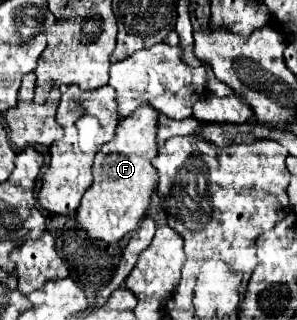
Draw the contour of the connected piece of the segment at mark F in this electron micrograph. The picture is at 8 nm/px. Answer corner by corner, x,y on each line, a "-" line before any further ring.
143,104
139,110
135,110
131,116
119,122
115,140
111,140
97,152
93,164
93,184
85,192
81,206
77,210
77,222
79,222
77,228
85,230
89,238
101,238
113,244
121,240
127,232
135,230
139,222
147,216
147,210
151,206
151,196
153,192
157,192
157,180
159,180
159,174
151,164
151,160
157,156
157,124
159,124
159,112
151,104

